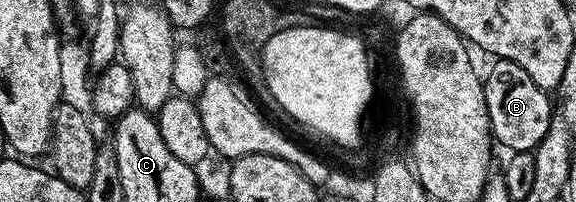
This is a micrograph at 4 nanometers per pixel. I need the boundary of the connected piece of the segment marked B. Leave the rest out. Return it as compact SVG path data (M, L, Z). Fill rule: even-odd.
M495 59L492 67L488 69L483 79L483 92L485 105L491 122L491 133L496 144L508 147L508 152L516 151L534 152L540 141L549 133L553 99L548 92L542 91L511 59Z

